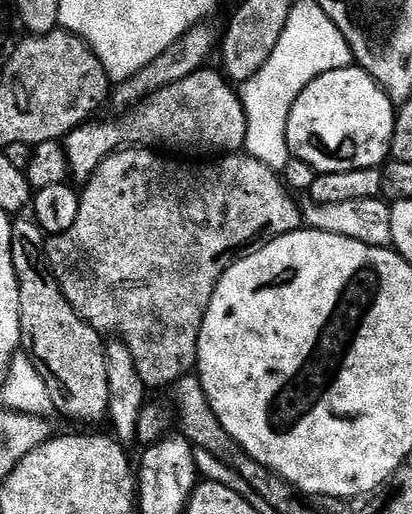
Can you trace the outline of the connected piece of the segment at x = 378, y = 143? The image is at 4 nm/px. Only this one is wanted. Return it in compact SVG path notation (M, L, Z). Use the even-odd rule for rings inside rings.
M351 65L332 69L303 89L292 105L287 136L295 148L303 147L311 155L315 172L381 168L392 151L395 118L396 104L378 80L365 66ZM322 151L330 155L322 155Z

